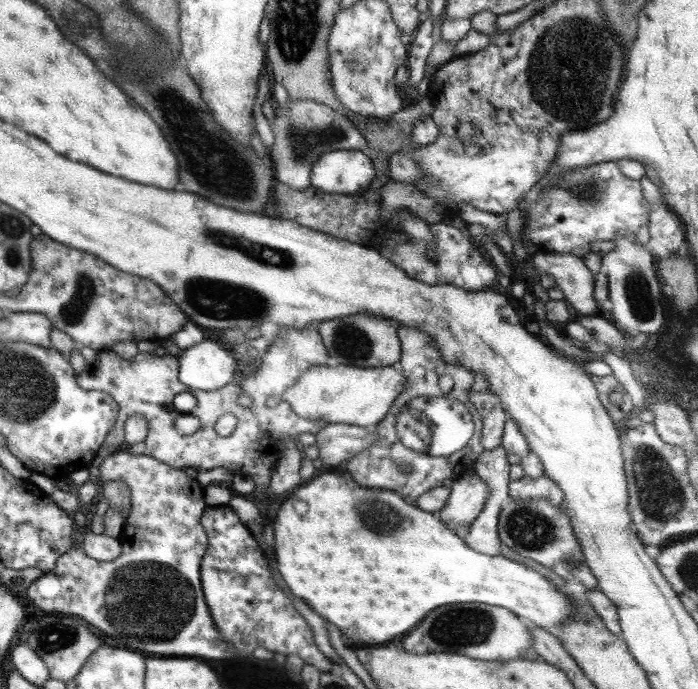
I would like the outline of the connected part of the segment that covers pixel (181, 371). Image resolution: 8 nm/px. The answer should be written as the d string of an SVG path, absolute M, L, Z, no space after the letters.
M204 339L202 342L186 348L177 356L179 382L182 382L190 391L211 392L219 390L225 384L229 384L229 380L233 376L235 358L233 352L221 348L211 339Z

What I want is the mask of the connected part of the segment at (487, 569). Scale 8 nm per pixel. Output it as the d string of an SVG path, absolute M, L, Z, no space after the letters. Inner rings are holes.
M321 474L309 484L297 488L275 512L272 529L277 570L293 596L301 598L323 620L335 624L345 636L359 638L363 632L363 636L367 636L365 644L387 642L409 632L429 610L443 604L475 602L503 608L522 621L553 633L575 614L567 593L559 591L523 563L508 560L502 555L479 554L465 546L463 539L457 537L440 518L407 504L396 492L353 488L351 480L343 480L337 474ZM399 520L403 520L403 532L395 530L391 536L379 536L393 530Z

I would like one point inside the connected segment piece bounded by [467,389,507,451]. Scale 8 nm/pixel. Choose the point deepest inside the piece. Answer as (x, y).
(489, 407)

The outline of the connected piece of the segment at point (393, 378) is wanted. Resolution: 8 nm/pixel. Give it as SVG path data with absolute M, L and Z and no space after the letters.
M328 363L310 366L300 374L293 386L281 395L289 403L291 410L301 418L320 420L326 423L341 423L358 427L375 426L395 402L395 399L406 387L406 378L397 364L355 368L355 366Z

